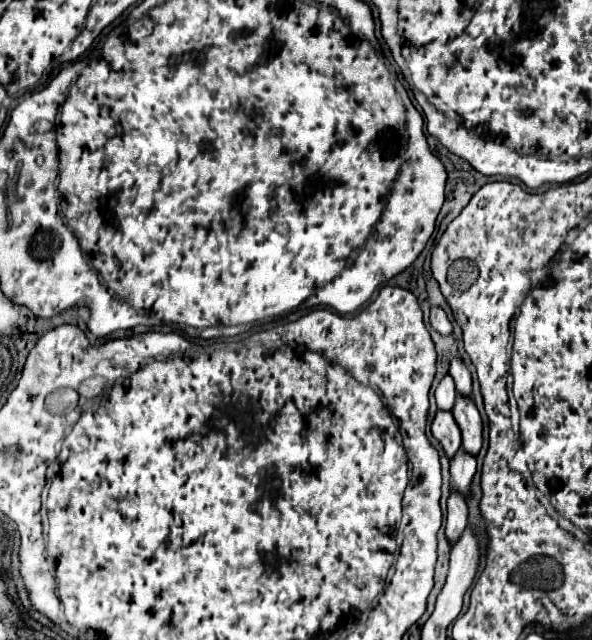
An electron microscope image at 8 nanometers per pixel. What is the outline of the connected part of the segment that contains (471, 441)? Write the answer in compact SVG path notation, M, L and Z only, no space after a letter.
M457 396L457 404L453 408L453 418L461 430L461 448L477 456L481 450L481 416L473 404L473 400L463 400L463 396Z

